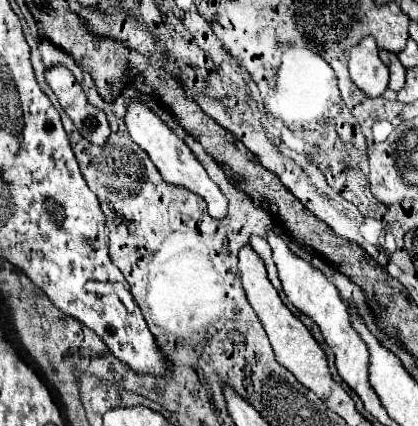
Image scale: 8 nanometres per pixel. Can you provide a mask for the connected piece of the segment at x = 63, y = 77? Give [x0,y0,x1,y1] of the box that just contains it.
[45,67,109,145]

